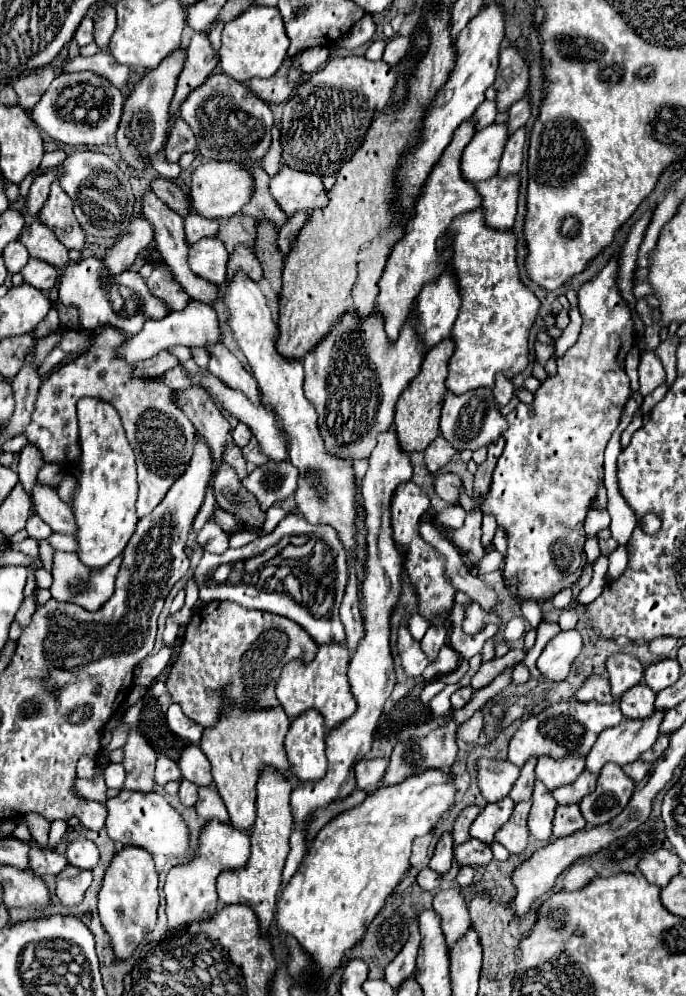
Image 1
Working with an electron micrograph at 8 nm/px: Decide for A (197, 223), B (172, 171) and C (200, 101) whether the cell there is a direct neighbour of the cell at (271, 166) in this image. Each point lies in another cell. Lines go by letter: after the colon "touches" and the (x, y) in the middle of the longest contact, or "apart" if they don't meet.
A: apart
B: apart
C: touches (270, 142)

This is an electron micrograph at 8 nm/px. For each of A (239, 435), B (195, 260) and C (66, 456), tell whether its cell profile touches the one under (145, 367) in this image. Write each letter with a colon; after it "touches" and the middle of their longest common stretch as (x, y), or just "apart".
A: apart
B: apart
C: touches (143, 376)

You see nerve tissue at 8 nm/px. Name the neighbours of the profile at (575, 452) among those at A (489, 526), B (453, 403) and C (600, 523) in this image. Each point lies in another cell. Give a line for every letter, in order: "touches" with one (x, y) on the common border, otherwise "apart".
A: touches (494, 517)
B: touches (507, 425)
C: touches (585, 520)

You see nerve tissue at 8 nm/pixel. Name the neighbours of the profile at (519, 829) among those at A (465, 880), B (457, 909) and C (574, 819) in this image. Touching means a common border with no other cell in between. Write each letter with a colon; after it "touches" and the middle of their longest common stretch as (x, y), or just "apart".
A: apart
B: apart
C: apart

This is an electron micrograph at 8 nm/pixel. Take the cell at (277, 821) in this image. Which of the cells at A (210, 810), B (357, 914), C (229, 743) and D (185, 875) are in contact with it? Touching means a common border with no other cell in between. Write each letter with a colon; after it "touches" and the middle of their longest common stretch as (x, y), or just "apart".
A: apart
B: touches (275, 906)
C: touches (256, 790)
D: touches (232, 870)

